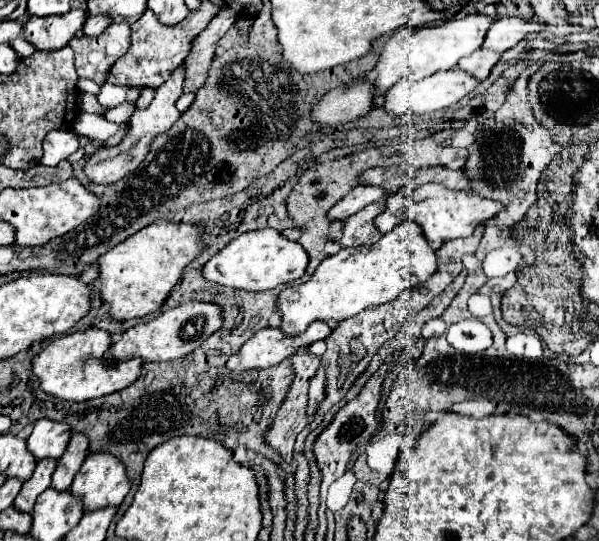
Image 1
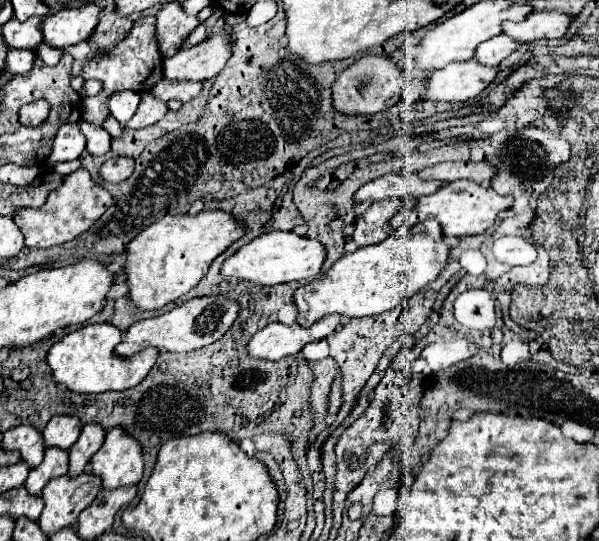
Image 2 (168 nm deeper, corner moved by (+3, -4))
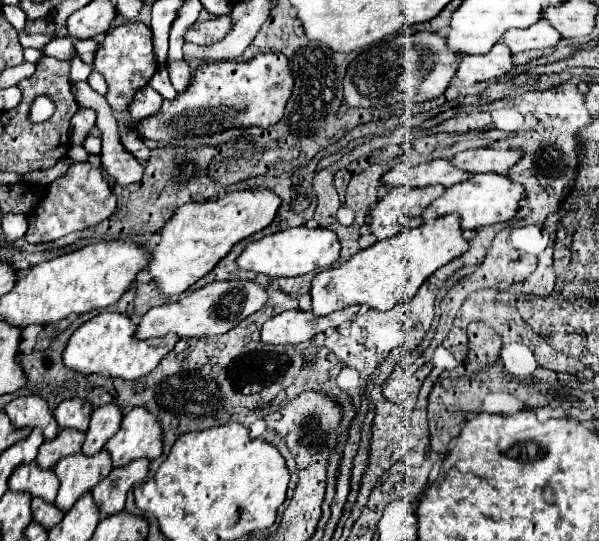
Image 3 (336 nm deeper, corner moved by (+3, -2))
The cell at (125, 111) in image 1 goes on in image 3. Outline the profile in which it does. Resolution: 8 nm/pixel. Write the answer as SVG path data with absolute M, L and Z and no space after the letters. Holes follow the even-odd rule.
M144 86L140 92L136 92L132 104L130 104L130 116L138 122L138 120L144 120L152 114L156 114L160 110L160 104L162 104L162 96L152 88L152 86Z

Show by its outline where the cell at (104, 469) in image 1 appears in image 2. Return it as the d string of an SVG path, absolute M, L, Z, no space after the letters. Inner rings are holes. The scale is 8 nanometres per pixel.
M112 428L106 432L102 448L92 456L88 466L88 474L96 474L102 480L100 490L136 486L144 470L140 444L134 438L126 436L124 430Z

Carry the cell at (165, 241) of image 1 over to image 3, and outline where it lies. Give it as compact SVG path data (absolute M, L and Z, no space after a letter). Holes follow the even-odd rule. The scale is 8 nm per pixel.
M246 188L230 192L224 198L184 204L162 228L160 244L152 250L148 270L154 274L154 282L166 296L178 296L206 276L224 258L234 244L254 236L272 224L278 214L282 198L270 188Z

